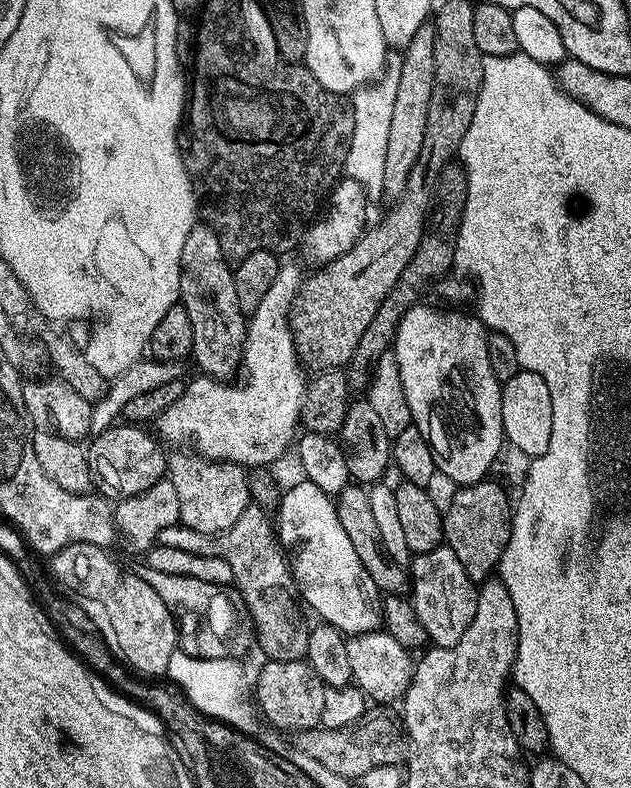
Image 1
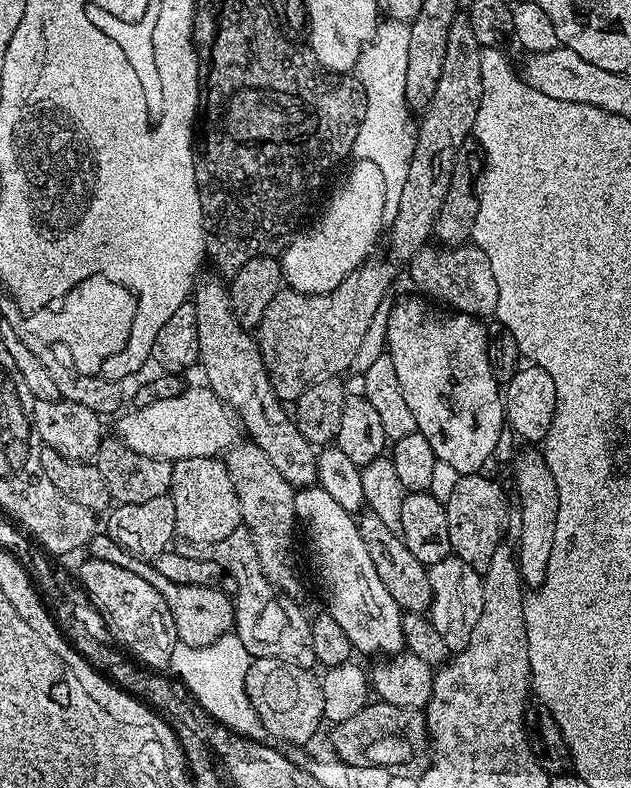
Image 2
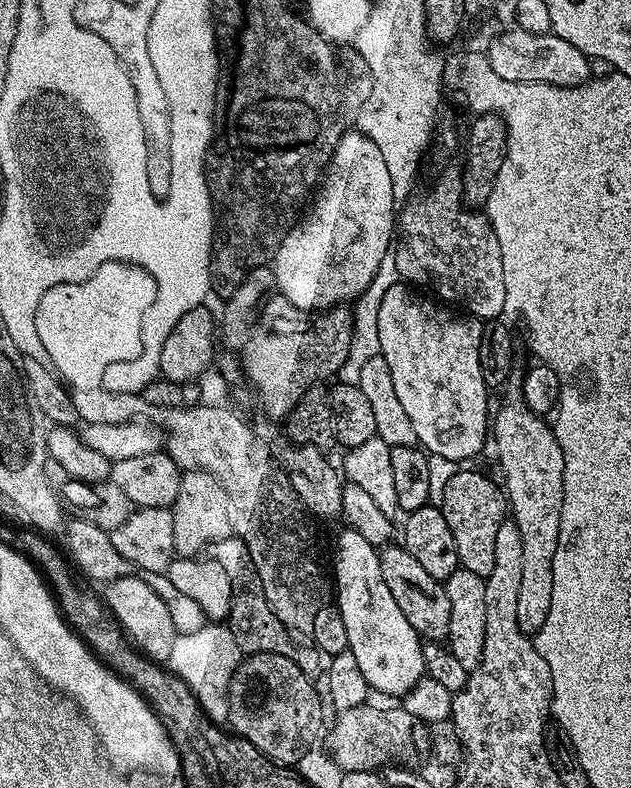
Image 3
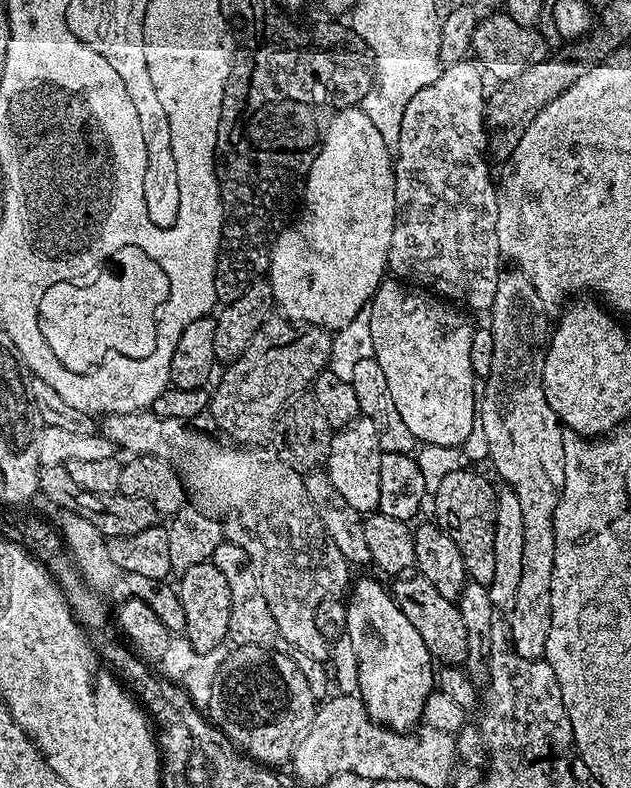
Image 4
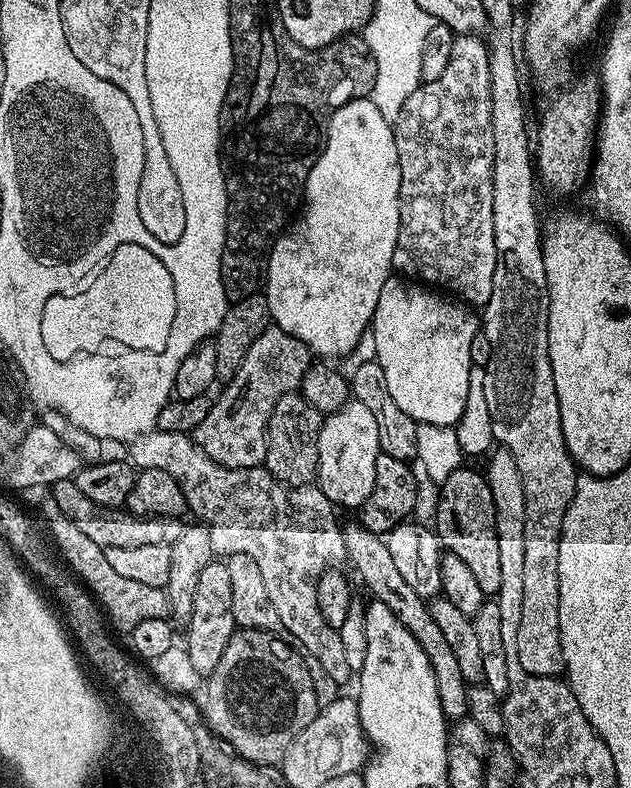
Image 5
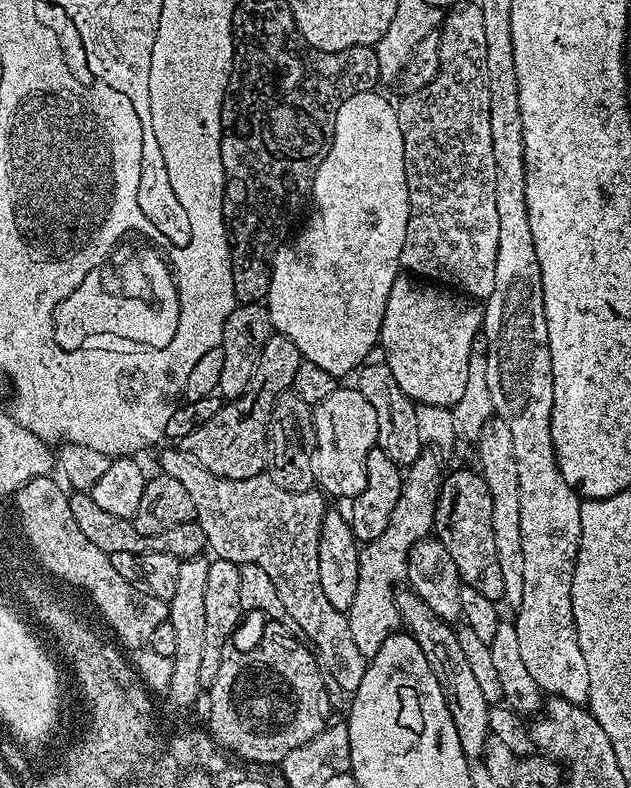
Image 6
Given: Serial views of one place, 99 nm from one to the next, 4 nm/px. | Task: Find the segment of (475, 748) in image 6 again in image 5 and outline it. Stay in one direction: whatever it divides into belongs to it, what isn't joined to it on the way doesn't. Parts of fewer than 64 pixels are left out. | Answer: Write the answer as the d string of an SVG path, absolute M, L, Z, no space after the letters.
M359 522L345 523L342 531L345 557L349 561L352 559L361 582L373 592L371 595L375 600L382 602L382 606L387 606L400 619L402 626L406 626L406 630L410 630L410 634L414 634L415 641L422 646L423 653L426 654L427 661L434 670L439 701L445 717L452 722L467 717L468 683L462 678L462 670L459 669L458 658L455 657L454 650L447 645L438 622L434 622L429 601L418 595L402 579L402 573L397 569L394 558L390 555L388 541L381 533L366 530L366 526L362 526Z

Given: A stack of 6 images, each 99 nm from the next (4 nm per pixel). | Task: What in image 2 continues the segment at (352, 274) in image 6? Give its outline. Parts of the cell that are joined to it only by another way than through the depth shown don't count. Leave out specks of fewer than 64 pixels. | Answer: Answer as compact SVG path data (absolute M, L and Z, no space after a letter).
M358 160L355 163L355 172L335 195L331 207L319 213L315 231L308 232L279 257L280 269L284 271L283 283L293 292L321 296L334 291L355 268L373 255L372 247L380 231L381 236L385 231L382 212L388 198L387 190L382 186L382 174L374 162Z

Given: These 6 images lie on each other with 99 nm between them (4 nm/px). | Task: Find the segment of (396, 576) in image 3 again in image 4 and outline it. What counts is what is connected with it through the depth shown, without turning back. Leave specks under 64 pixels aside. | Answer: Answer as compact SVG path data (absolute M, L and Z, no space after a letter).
M419 574L405 575L393 584L396 585L391 585L392 596L402 614L406 614L406 618L414 625L414 630L418 630L422 642L426 642L426 650L433 661L440 666L467 665L468 635L457 601L442 598L442 594L438 594L438 590L434 590L434 586L430 586L430 582L426 582L426 578Z

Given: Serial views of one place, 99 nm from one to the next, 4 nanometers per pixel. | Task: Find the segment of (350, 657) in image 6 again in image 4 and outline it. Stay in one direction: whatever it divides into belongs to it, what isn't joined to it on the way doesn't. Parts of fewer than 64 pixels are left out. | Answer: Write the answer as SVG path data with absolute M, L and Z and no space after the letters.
M145 410L131 412L125 416L103 417L102 435L117 449L125 448L132 456L162 458L162 462L166 462L178 474L189 493L205 492L216 499L227 543L242 546L242 550L250 554L256 573L260 575L266 606L270 606L270 614L274 614L274 622L278 622L282 638L289 642L293 651L299 655L326 662L330 656L330 641L319 632L318 625L314 623L314 614L321 600L335 597L339 588L349 587L350 565L342 550L334 546L327 530L322 526L318 510L314 508L310 494L306 494L304 476L286 466L286 462L282 462L275 451L267 447L233 446L231 443L221 442L215 435L207 436L202 429L195 428L196 426L186 420L160 420L151 410Z

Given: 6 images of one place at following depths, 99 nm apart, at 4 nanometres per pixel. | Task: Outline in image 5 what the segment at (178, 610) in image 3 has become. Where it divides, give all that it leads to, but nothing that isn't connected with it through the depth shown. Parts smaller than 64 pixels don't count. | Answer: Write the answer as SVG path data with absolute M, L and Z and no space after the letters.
M50 498L45 499L44 516L48 519L49 530L47 531L54 541L57 553L73 573L83 581L88 591L96 597L96 603L100 605L107 619L115 627L117 624L124 630L130 630L150 618L163 620L169 615L168 594L165 589L145 586L143 582L130 582L130 578L117 574L106 559L105 549L98 546L98 542L91 540L87 534L82 534L82 530L78 530L78 526L74 526L74 522L70 522L70 518L66 518L66 514L62 514L62 510L58 510L58 506Z

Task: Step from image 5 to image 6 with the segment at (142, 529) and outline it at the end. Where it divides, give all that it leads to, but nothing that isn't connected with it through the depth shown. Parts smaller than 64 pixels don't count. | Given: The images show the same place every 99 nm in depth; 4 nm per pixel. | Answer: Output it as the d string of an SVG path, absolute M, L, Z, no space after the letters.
M72 492L68 497L70 511L74 514L74 522L78 522L82 534L98 546L98 550L106 553L114 552L157 552L158 554L174 554L174 558L180 561L189 560L201 555L208 548L208 539L202 530L202 526L195 520L182 522L182 526L170 526L170 530L162 530L162 534L138 534L138 530L131 520L114 518L114 514L106 514L94 502L94 498L88 492Z

